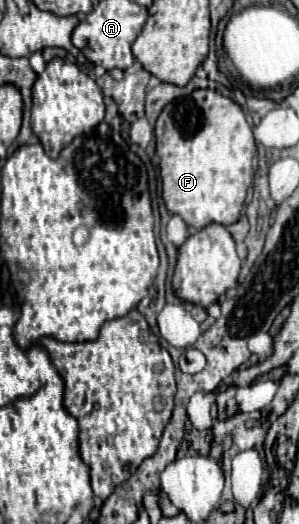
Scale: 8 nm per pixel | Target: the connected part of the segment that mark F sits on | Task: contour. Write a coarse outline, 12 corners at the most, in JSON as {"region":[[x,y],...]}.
{"region":[[213,89],[155,125],[163,201],[187,225],[231,225],[257,151]]}

